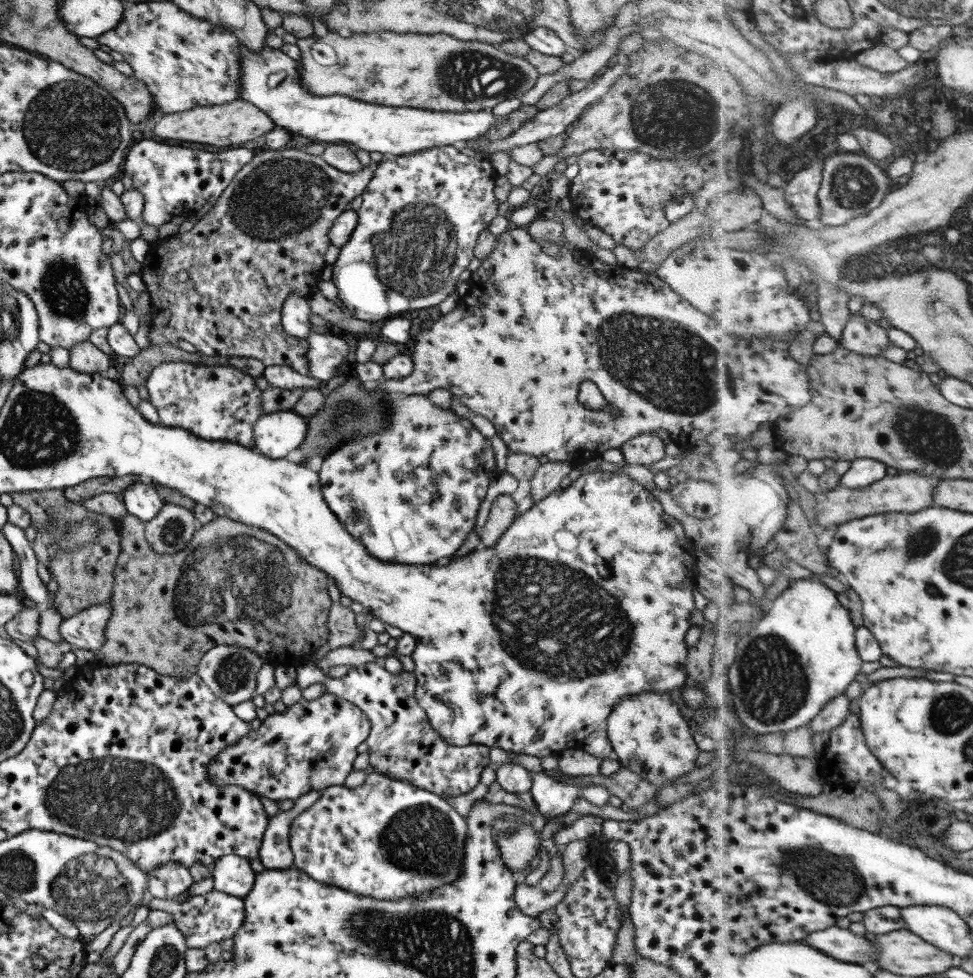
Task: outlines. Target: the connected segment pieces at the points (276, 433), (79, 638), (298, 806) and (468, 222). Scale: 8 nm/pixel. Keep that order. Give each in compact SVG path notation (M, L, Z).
M294 410L264 413L254 423L256 450L270 459L285 458L302 444L307 435L307 420Z
M110 603L96 605L81 610L78 614L62 621L60 634L72 648L98 651L104 644L105 626L111 617Z
M311 790L297 798L292 809L270 817L258 856L266 869L284 870L293 866L293 852L289 845L290 825L296 816L310 808L321 795L322 791Z
M446 145L446 146L440 146L440 147L434 147L432 149L426 149L422 150L420 152L408 154L408 155L400 155L395 156L394 158L385 158L384 161L381 161L376 165L375 170L373 171L372 178L370 179L370 182L366 185L366 188L364 189L364 192L362 195L362 205L360 206L360 209L357 211L357 225L356 228L352 231L352 234L350 234L350 240L340 248L340 256L338 256L338 260L336 260L336 263L333 264L333 275L331 278L331 281L334 282L336 285L336 288L338 290L338 297L340 300L342 300L343 305L346 306L351 311L352 316L356 317L360 320L366 320L368 322L374 322L377 324L381 324L384 320L389 320L390 318L393 318L394 316L401 316L403 312L408 312L409 310L418 310L420 308L430 308L430 307L436 307L437 304L440 304L448 295L453 293L455 290L463 290L463 289L457 289L457 284L463 284L462 279L467 276L467 266L470 264L471 260L475 258L474 256L474 247L476 246L476 241L478 240L478 236L480 236L480 231L484 230L484 228L488 228L488 225L490 222L492 222L492 219L498 215L498 209L499 209L499 200L495 197L494 187L495 187L495 180L498 177L498 174L496 171L494 171L494 167L492 167L492 163L490 162L489 158L490 154L488 152L484 152L483 150L477 150L475 148L472 148L469 145Z

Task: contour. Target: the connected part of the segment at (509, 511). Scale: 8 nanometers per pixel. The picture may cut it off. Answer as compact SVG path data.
M500 495L492 503L488 520L479 534L481 545L491 547L510 527L517 515L517 503L511 495Z

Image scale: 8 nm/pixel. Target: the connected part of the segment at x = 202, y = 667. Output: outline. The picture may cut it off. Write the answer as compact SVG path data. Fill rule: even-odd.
M224 643L211 647L206 654L203 654L197 666L197 675L214 693L214 696L233 707L256 695L256 674L264 662L260 655L250 649Z

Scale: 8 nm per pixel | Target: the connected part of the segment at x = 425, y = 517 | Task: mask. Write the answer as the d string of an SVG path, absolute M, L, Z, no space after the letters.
M408 394L404 398L389 398L389 402L385 404L383 419L385 420L383 430L375 432L373 436L349 438L341 446L337 446L332 453L324 456L324 462L322 462L321 470L318 473L322 496L328 503L330 510L334 512L334 516L338 518L338 522L342 522L344 530L358 542L361 542L374 558L389 563L413 565L432 565L447 561L474 530L480 502L486 498L490 482L500 475L491 439L484 437L468 419L456 415L454 411L448 411L434 405L428 399L428 394Z

